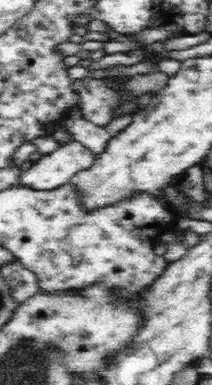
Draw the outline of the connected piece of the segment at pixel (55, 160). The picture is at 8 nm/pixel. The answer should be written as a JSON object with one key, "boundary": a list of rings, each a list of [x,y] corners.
{"boundary":[[[67,141],[56,151],[41,156],[19,177],[19,183],[31,189],[57,189],[71,181],[71,177],[83,169],[89,169],[95,155],[79,141]]]}

